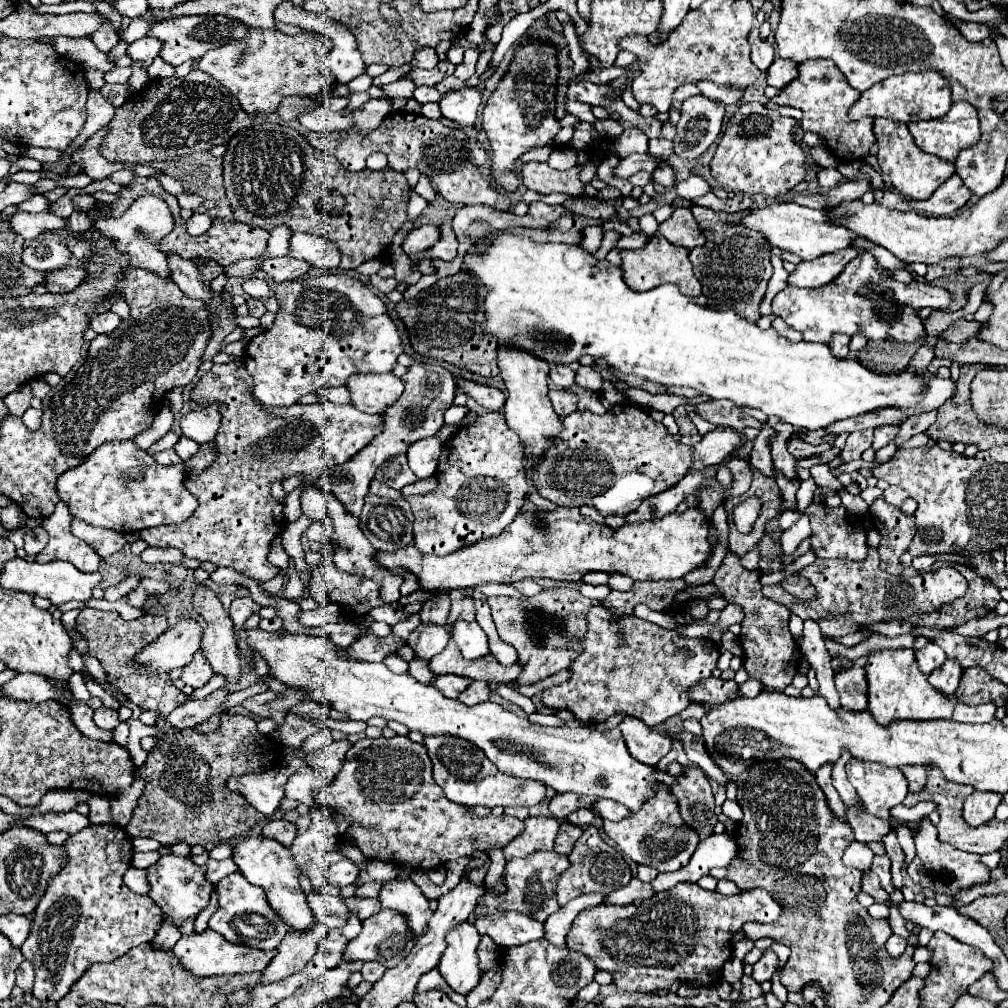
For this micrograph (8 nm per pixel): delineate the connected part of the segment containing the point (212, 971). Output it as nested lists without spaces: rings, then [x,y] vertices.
[[[208,927],[204,933],[182,935],[180,941],[174,945],[172,953],[178,957],[180,965],[186,971],[190,971],[196,977],[208,977],[208,975],[238,975],[238,973],[262,971],[268,965],[268,961],[276,955],[276,949],[274,951],[258,951],[258,949],[252,949],[246,945],[232,945]]]

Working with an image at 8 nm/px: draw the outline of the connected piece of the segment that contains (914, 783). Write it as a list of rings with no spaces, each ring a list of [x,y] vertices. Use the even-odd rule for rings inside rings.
[[[908,767],[908,769],[902,769],[904,771],[904,775],[906,775],[906,779],[908,779],[908,791],[910,793],[920,793],[922,789],[924,789],[924,785],[926,785],[926,779],[928,779],[928,775],[926,775],[926,771],[924,769],[912,769],[912,767]]]

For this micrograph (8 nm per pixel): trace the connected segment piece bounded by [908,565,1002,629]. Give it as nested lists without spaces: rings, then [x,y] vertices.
[[[956,565],[956,569],[960,569],[960,573],[964,573],[964,577],[968,579],[968,593],[960,601],[952,601],[952,605],[944,605],[944,609],[938,609],[936,613],[926,613],[924,617],[910,617],[910,623],[920,627],[950,629],[994,611],[994,607],[1002,599],[998,589],[986,583],[966,565]]]

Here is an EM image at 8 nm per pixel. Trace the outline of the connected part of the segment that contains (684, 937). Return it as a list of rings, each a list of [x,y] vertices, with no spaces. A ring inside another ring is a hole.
[[[678,883],[670,891],[644,899],[640,905],[596,905],[584,909],[572,923],[566,941],[568,949],[590,957],[598,971],[608,971],[618,993],[650,993],[656,989],[670,989],[676,979],[696,989],[718,987],[722,967],[732,957],[732,935],[740,931],[744,923],[772,923],[778,917],[782,917],[782,907],[762,887],[726,897],[718,891],[706,891],[696,883]]]

